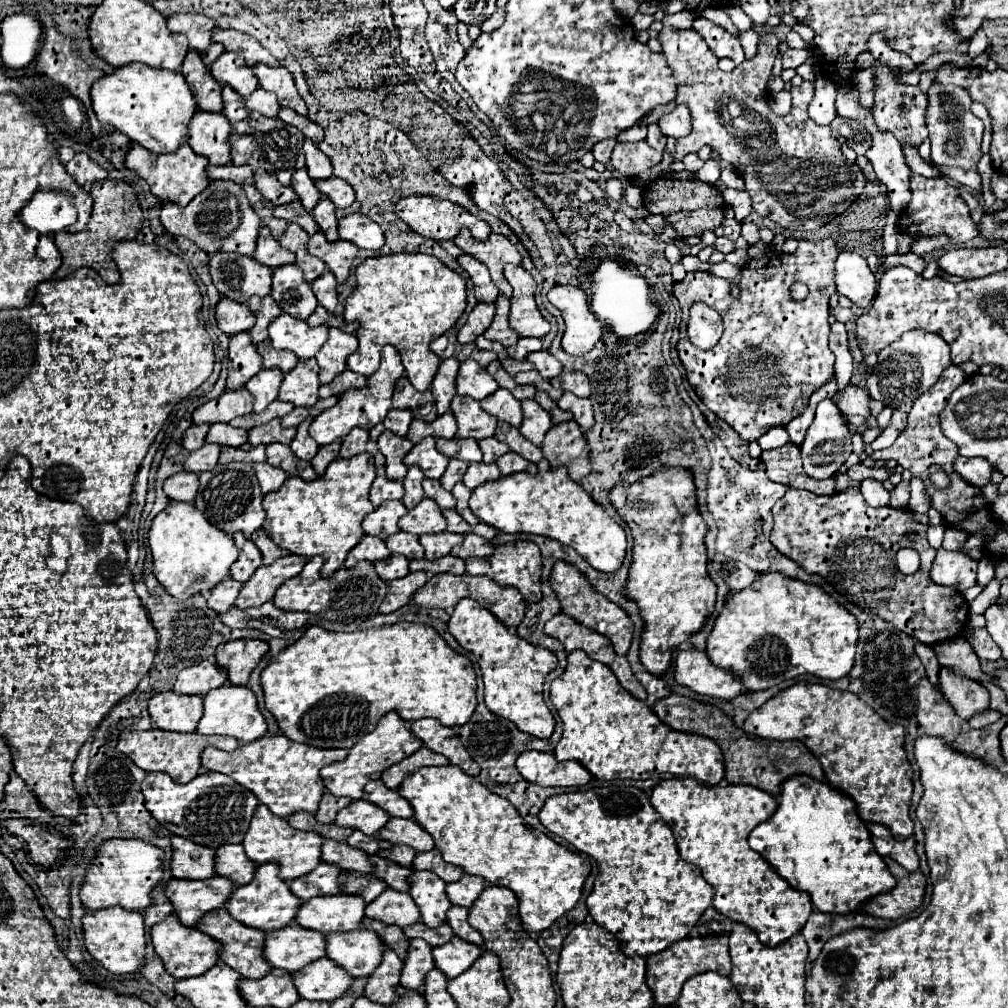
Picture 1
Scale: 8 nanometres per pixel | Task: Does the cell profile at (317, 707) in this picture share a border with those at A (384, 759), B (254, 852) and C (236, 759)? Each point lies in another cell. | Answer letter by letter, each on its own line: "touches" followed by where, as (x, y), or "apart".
A: touches (377, 723)
B: apart
C: touches (313, 745)

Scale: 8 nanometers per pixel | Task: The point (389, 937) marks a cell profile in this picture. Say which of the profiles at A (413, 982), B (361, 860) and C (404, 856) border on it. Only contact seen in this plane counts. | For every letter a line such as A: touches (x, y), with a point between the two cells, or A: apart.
A: touches (408, 950)
B: apart
C: apart

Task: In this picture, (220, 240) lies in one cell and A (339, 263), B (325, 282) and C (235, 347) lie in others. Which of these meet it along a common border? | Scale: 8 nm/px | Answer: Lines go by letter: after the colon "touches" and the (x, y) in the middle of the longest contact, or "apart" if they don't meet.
A: apart
B: apart
C: apart

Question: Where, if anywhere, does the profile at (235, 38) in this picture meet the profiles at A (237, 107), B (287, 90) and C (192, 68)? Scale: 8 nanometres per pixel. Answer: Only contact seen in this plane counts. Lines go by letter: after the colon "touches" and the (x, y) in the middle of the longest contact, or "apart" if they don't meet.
A: apart
B: touches (266, 65)
C: apart

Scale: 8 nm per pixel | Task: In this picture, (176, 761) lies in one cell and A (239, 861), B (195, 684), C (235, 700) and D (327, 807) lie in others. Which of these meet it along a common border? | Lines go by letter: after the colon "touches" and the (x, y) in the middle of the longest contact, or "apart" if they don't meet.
A: apart
B: apart
C: touches (219, 734)
D: apart

